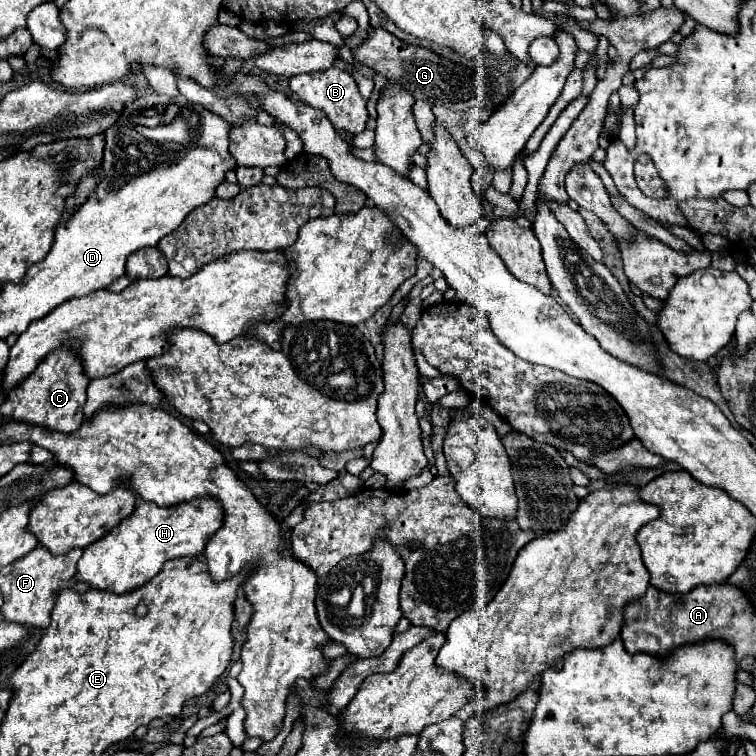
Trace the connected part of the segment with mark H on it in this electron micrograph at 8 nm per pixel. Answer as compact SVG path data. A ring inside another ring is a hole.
M200 497L192 503L180 503L176 507L156 507L156 503L138 501L134 513L124 523L112 529L102 539L84 549L78 561L76 581L88 583L92 589L130 593L144 587L166 561L180 557L200 555L208 537L222 525L222 505L218 499Z

